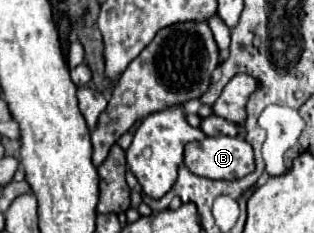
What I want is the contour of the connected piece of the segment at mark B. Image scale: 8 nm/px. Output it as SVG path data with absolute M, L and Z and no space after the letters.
M214 136L204 138L202 142L188 142L184 148L184 164L196 176L212 180L238 180L254 170L254 152L252 146L240 136Z

